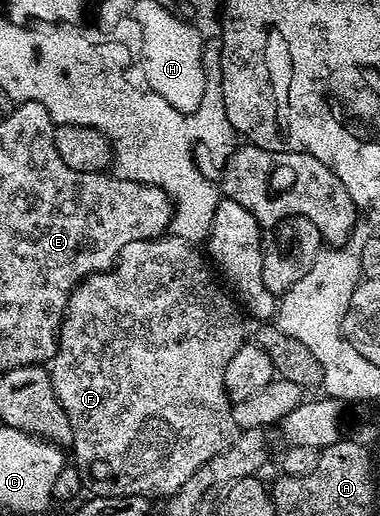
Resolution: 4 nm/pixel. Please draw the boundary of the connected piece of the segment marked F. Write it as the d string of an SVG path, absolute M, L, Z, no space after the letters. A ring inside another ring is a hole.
M162 235L154 237L151 241L127 243L113 268L86 277L69 296L69 306L65 308L65 318L61 321L60 330L55 338L55 352L48 370L51 383L55 387L55 395L63 411L67 411L67 419L71 423L73 432L71 452L74 457L72 460L77 470L81 472L84 488L90 494L99 497L148 495L153 499L156 497L168 499L179 491L179 487L183 487L183 483L187 483L187 479L191 479L191 475L195 475L195 471L199 471L199 467L203 467L220 453L226 453L237 442L239 430L235 423L233 405L225 390L225 372L227 363L231 363L235 351L239 351L239 347L247 341L245 325L241 322L242 310L238 302L219 284L206 258L204 256L201 258L193 249L196 248L190 242L176 235Z

